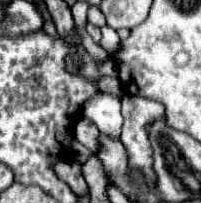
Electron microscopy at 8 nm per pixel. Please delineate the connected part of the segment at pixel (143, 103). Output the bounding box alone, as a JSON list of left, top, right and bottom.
[121,95,165,187]

